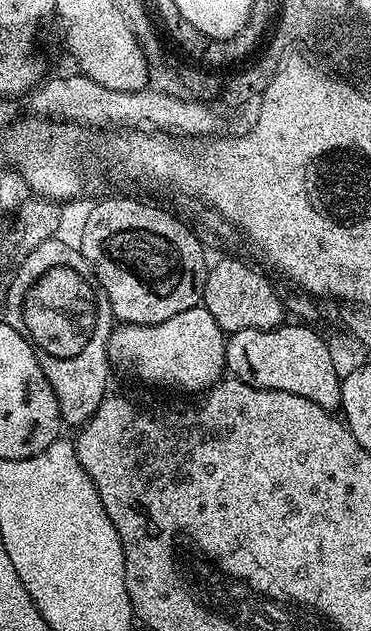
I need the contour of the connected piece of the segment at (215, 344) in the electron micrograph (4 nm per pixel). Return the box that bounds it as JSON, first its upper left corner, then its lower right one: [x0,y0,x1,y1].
[107,306,227,392]

